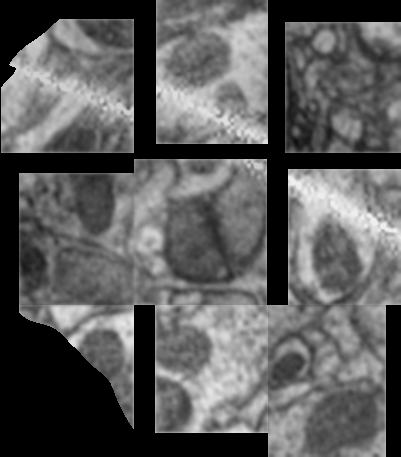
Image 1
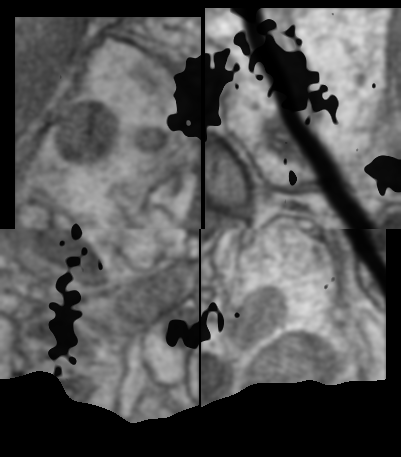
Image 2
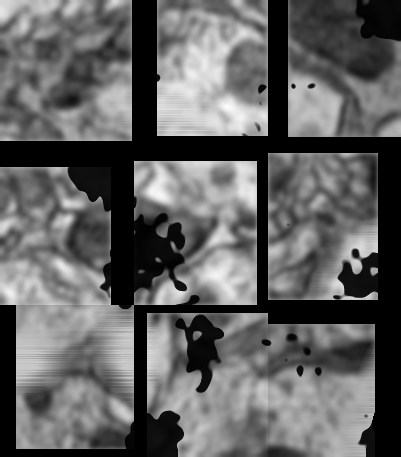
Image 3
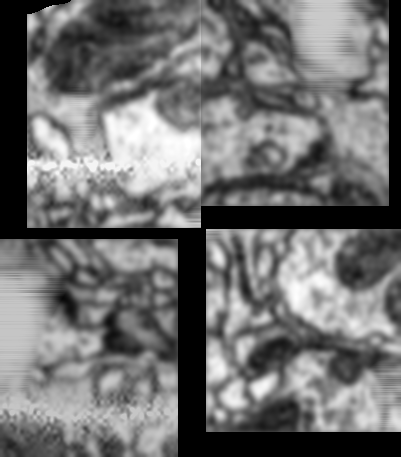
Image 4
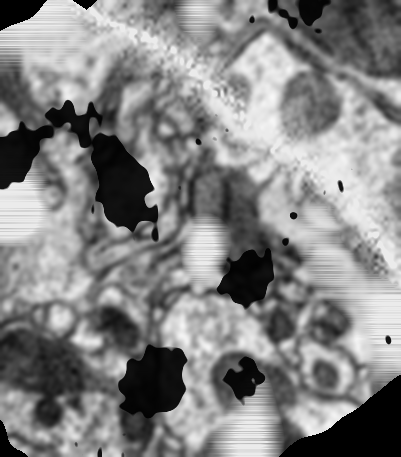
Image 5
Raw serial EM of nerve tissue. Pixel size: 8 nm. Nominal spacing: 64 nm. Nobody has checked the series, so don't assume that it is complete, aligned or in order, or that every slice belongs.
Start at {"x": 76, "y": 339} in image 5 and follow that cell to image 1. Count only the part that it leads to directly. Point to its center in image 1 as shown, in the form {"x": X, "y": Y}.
{"x": 279, "y": 397}

